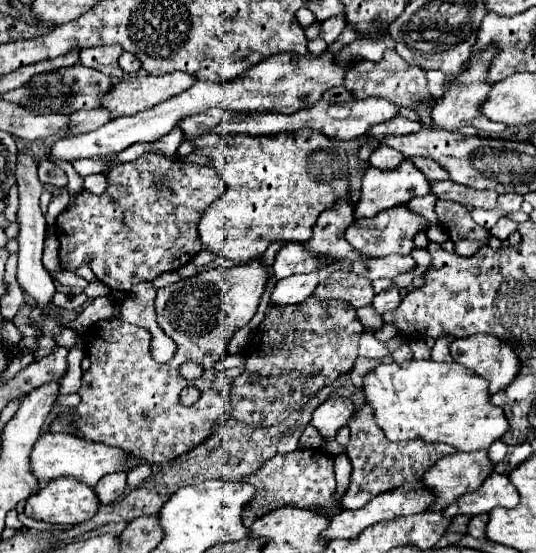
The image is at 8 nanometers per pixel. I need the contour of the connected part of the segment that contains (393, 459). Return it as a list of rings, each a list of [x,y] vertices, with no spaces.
[[[364,405],[350,419],[350,441],[346,445],[346,455],[352,461],[352,479],[346,495],[342,497],[342,509],[360,509],[376,495],[396,489],[404,483],[420,481],[422,475],[442,457],[454,455],[456,449],[444,443],[424,443],[424,441],[408,441],[408,443],[392,443],[384,437],[384,431],[376,427],[372,407]]]

